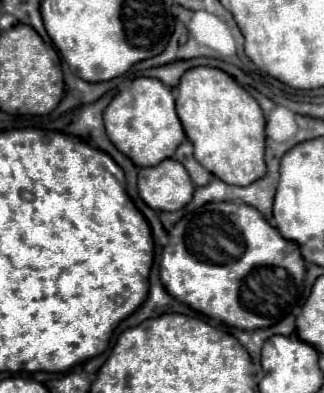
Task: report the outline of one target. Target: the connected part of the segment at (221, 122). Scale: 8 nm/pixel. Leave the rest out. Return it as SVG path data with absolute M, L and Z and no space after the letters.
M214 67L188 69L178 85L176 111L188 139L194 145L194 157L218 179L228 185L246 187L266 175L264 163L264 115L256 99L244 91L234 77Z

